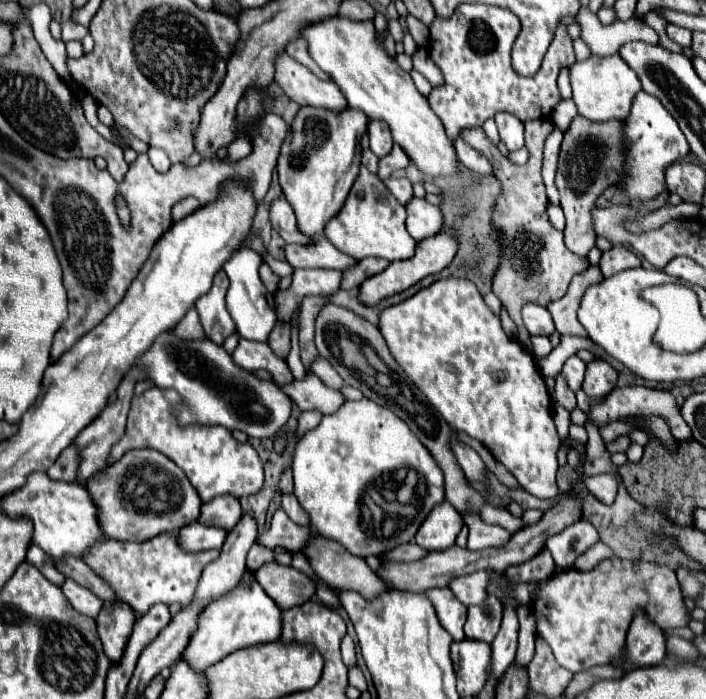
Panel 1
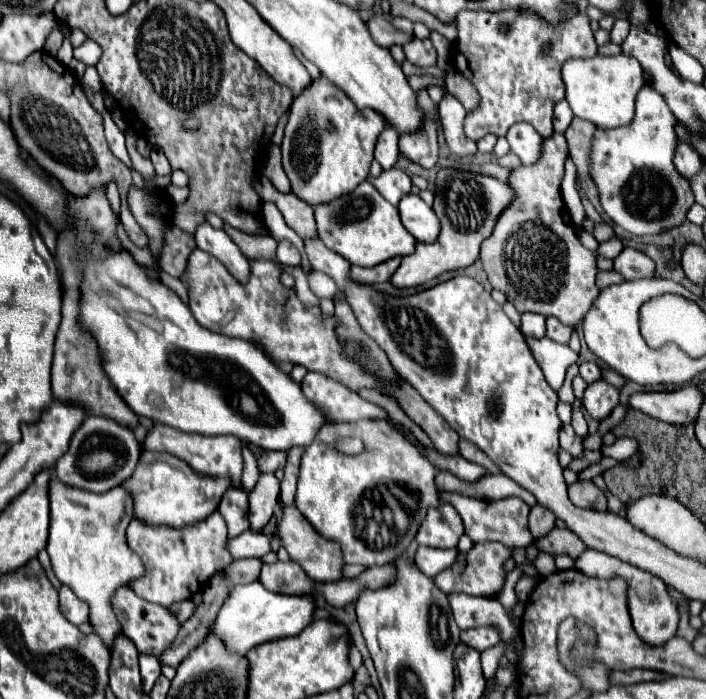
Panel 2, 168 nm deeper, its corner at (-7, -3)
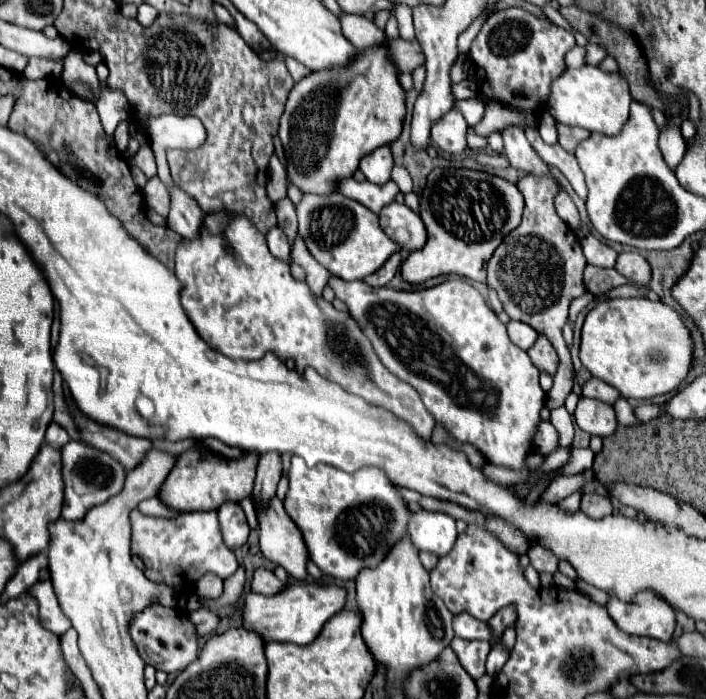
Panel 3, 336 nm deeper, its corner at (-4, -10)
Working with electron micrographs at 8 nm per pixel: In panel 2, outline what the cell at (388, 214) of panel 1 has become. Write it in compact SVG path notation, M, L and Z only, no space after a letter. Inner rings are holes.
M362 182L352 194L344 194L332 202L314 206L314 218L318 236L326 248L346 258L352 266L370 268L394 256L408 256L416 246L414 236L402 228L396 206L382 200L370 182Z

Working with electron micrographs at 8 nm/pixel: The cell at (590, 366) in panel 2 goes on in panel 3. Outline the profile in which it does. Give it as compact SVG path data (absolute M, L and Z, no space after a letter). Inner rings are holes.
M591 377L591 379L583 385L583 395L585 395L585 397L599 399L599 401L605 401L605 403L615 403L615 399L619 397L619 391L615 391L615 387L603 383L601 379Z

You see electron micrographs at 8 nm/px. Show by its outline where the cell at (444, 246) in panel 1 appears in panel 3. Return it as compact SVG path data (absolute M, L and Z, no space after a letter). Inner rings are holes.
M433 169L421 195L419 215L427 227L427 243L423 249L403 259L403 279L417 285L431 277L455 273L485 283L485 265L489 257L507 231L513 231L521 223L523 195L513 183L483 171Z

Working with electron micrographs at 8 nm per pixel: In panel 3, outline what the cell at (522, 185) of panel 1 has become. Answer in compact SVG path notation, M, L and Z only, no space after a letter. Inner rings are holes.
M537 175L521 177L517 181L517 187L525 197L523 221L515 231L511 231L503 239L499 249L489 259L487 285L499 295L503 309L511 319L523 321L531 325L537 333L547 335L553 347L557 349L559 369L555 371L555 383L547 393L547 405L545 405L549 411L553 411L565 403L573 387L575 369L561 329L567 321L569 303L587 293L583 285L583 269L587 261L575 231L555 211L553 199L557 197L559 187L551 179Z

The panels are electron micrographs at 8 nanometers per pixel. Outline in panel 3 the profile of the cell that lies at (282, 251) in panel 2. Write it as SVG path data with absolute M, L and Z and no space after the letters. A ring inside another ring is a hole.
M273 227L269 233L267 233L267 245L269 245L269 251L275 259L283 259L283 261L291 261L291 249L289 249L289 241L287 241L287 235L283 233L281 227Z

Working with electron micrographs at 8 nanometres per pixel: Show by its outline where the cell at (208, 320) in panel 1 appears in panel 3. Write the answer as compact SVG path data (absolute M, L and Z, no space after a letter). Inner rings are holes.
M227 213L205 215L201 237L193 241L185 239L179 245L175 255L175 275L183 283L183 309L207 345L217 347L223 355L235 359L259 359L265 355L265 351L275 351L279 359L291 359L299 373L303 373L305 367L311 367L325 379L339 383L347 393L359 395L367 403L399 415L399 419L415 427L419 439L431 439L435 419L425 409L419 393L409 383L403 383L383 367L369 339L363 335L349 313L337 311L323 297L315 297L309 291L307 283L295 281L291 277L289 263L283 263L269 253L263 235L259 235L259 231L245 217L233 217Z

